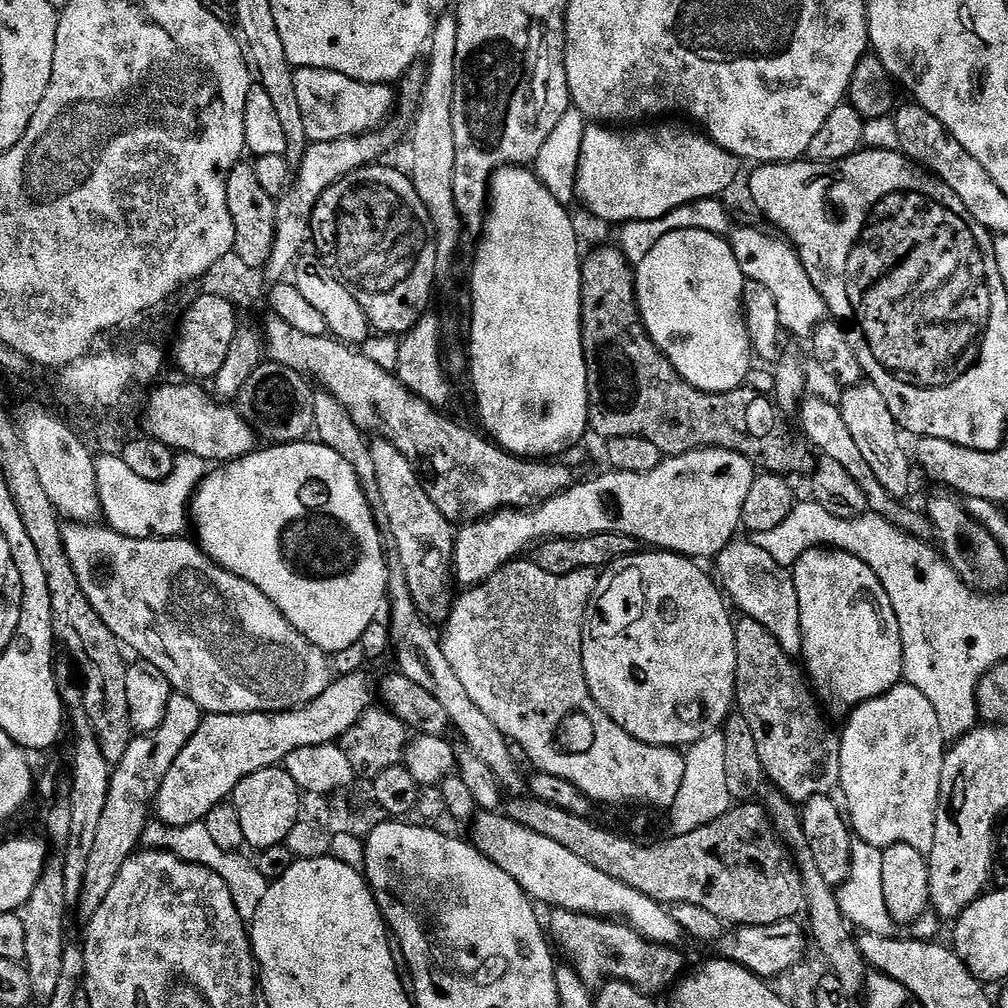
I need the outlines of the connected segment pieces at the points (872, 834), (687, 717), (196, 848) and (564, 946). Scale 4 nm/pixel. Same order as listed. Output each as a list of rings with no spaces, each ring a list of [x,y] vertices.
[[[901,682],[886,694],[853,708],[847,720],[848,725],[840,736],[838,788],[841,793],[844,791],[842,804],[853,833],[870,846],[881,850],[895,844],[905,844],[914,846],[914,850],[919,852],[928,853],[934,846],[946,751],[942,726],[938,726],[938,714],[934,714],[930,698],[926,698],[926,694],[922,694],[922,690],[918,690],[913,684]]]
[[[640,550],[636,555],[616,559],[606,568],[608,577],[603,577],[602,587],[592,597],[588,615],[584,618],[584,641],[582,642],[582,666],[586,670],[586,682],[596,705],[626,734],[638,738],[638,742],[657,744],[663,748],[680,748],[698,742],[707,732],[715,732],[728,719],[736,698],[736,647],[734,616],[728,613],[729,601],[719,583],[699,568],[695,559],[680,556],[677,552],[663,550]]]
[[[149,822],[144,828],[140,843],[145,849],[157,848],[160,852],[173,852],[175,856],[186,862],[201,864],[214,870],[214,874],[218,874],[218,878],[222,878],[222,882],[226,882],[226,886],[230,886],[234,906],[238,906],[238,914],[242,914],[244,921],[251,922],[254,914],[258,914],[258,906],[262,906],[262,898],[266,898],[266,890],[270,881],[262,878],[255,863],[251,859],[247,860],[244,854],[222,850],[222,846],[218,846],[214,842],[210,830],[206,830],[203,822],[177,828],[170,828],[159,822]]]
[[[563,910],[553,911],[551,915],[550,936],[555,947],[564,951],[568,959],[565,961],[589,986],[600,986],[610,980],[624,980],[639,992],[667,993],[685,971],[684,956],[679,952],[679,947],[653,944],[626,922]]]

